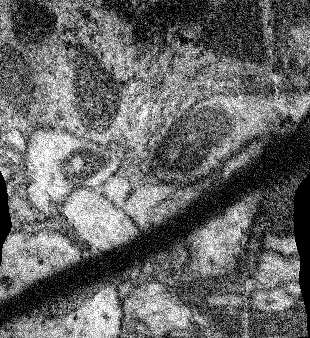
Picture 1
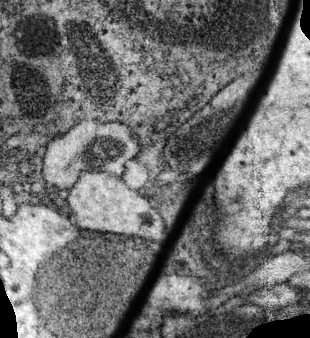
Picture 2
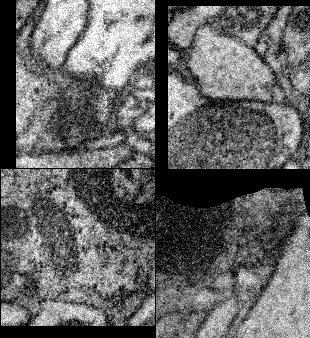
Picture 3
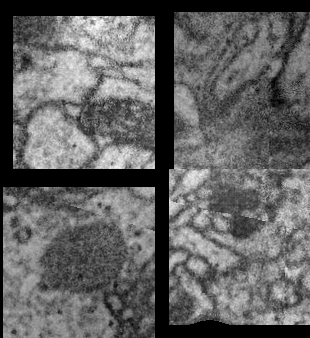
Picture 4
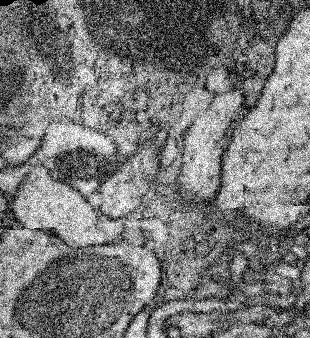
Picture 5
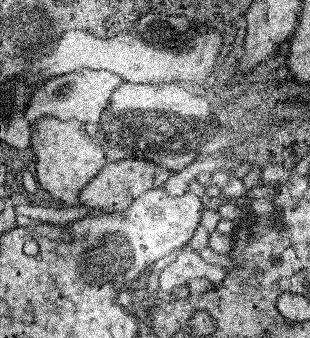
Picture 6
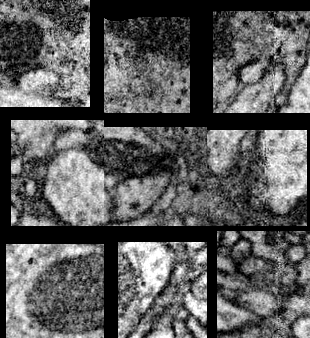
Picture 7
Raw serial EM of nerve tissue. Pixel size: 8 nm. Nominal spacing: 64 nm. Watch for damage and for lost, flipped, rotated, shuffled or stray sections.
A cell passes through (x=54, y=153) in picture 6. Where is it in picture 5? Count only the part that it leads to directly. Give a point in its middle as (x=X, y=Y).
(x=55, y=215)

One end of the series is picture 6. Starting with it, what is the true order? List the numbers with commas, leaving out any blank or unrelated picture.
6, 4, 7, 5, 3, 2, 1

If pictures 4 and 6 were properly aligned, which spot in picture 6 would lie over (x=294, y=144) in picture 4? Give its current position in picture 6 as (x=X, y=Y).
(x=305, y=139)

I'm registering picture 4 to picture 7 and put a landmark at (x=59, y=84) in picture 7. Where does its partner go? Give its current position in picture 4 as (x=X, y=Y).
(x=71, y=63)

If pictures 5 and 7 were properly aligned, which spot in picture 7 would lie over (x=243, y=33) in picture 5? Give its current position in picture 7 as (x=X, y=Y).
(x=278, y=27)

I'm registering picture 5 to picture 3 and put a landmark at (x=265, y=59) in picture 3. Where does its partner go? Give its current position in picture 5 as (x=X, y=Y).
(x=96, y=208)

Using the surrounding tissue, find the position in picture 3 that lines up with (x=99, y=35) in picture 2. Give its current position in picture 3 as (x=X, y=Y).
(x=70, y=224)

